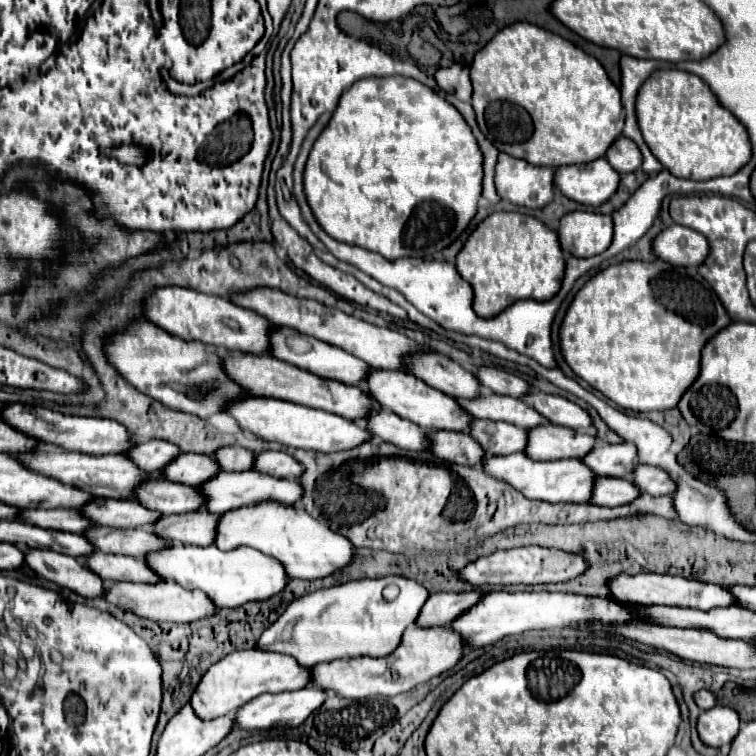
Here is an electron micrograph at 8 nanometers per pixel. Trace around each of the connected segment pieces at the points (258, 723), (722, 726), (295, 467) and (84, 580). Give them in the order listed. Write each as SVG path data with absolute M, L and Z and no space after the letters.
M306 686L302 690L296 692L282 692L282 694L262 694L256 700L244 704L242 708L238 708L236 716L234 716L234 728L242 728L242 730L260 730L260 728L280 728L280 726L300 726L314 710L318 710L322 706L326 698L326 692L322 692L320 688L314 686Z
M714 706L698 716L698 736L706 746L728 746L740 730L740 718L732 708Z
M260 452L254 458L254 470L274 478L300 478L304 468L286 452Z
M22 548L22 552L24 552L24 564L36 570L38 576L58 586L70 588L84 598L102 596L104 582L92 570L86 568L84 560L74 560L72 556L46 552L38 548Z

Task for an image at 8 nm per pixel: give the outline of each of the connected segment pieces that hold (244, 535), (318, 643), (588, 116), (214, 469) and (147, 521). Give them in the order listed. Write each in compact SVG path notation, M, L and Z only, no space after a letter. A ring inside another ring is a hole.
M258 504L258 508L238 508L220 514L218 540L214 546L232 550L236 546L250 546L266 556L274 556L286 568L286 576L316 580L342 570L354 556L354 546L344 536L332 532L326 524L312 518L300 504L286 508L286 504Z
M384 576L374 580L350 580L336 584L332 588L322 588L310 592L308 596L296 598L286 612L262 632L256 648L268 652L280 652L294 656L304 668L312 668L320 662L332 662L336 658L350 656L388 656L400 644L402 632L408 624L414 624L420 608L428 598L422 584L402 578L402 576ZM388 584L400 586L400 596L394 602L382 598L382 590ZM356 600L356 624L352 614L352 604Z
M528 22L502 28L470 66L472 108L482 134L500 150L534 166L558 168L566 164L582 164L602 158L610 144L622 134L624 114L620 90L610 82L602 64L576 48L572 42L542 30Z
M178 454L166 468L162 470L162 476L176 484L190 484L200 486L214 474L218 474L220 468L212 456L202 454Z
M98 498L94 504L86 504L82 512L96 526L112 526L112 528L146 528L154 526L154 520L160 518L158 512L144 508L136 500L128 498Z

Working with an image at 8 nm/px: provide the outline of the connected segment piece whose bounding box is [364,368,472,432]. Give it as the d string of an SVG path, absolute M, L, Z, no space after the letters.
M376 368L374 372L370 372L370 380L366 380L364 390L382 408L388 408L396 416L418 424L422 430L430 430L430 432L432 430L454 430L454 432L460 432L460 430L466 430L472 422L472 416L466 410L462 410L454 400L450 400L450 396L430 388L422 380L414 378L412 374L406 376L404 372L382 372L380 368Z

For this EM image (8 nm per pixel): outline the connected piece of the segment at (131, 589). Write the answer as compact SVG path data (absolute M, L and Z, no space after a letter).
M114 582L106 586L104 598L118 608L130 610L142 618L158 620L158 622L194 622L216 612L212 600L202 590L186 590L176 582L162 584L134 584L134 582Z

